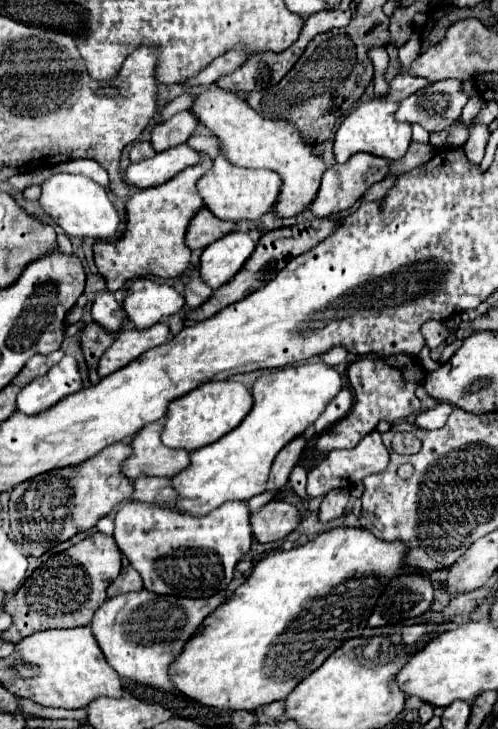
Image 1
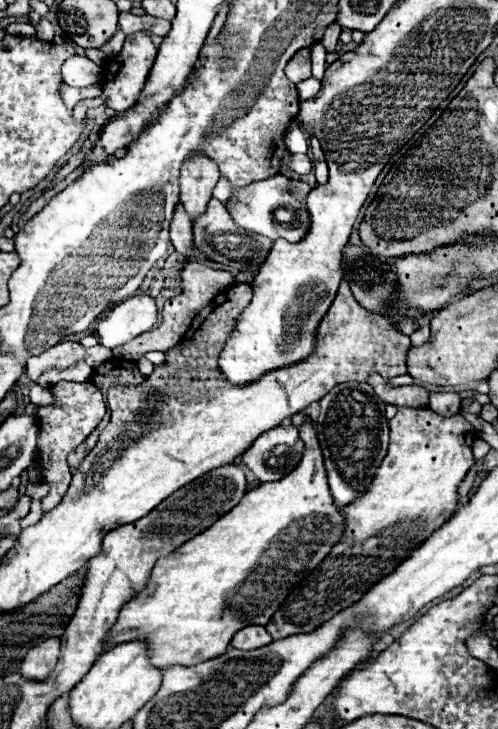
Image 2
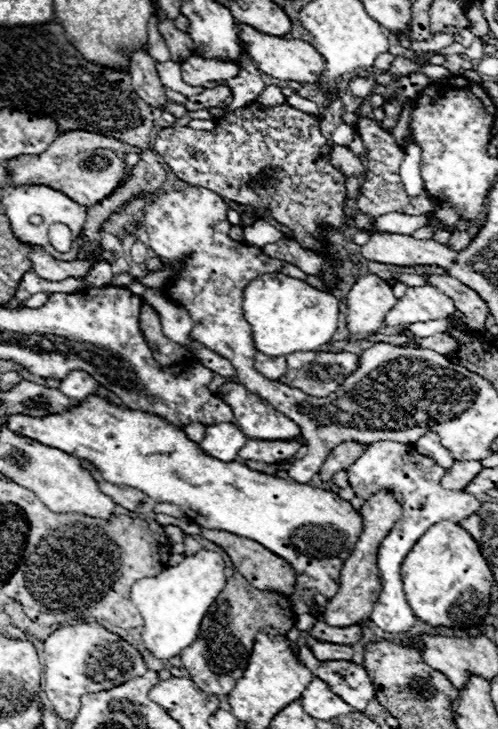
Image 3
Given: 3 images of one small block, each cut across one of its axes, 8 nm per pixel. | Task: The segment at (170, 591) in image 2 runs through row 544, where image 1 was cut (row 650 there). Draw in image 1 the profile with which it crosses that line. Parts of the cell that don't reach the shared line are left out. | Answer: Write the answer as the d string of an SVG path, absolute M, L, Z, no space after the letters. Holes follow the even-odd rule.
M332 528L304 546L268 554L254 566L250 578L206 616L200 630L194 632L184 650L172 660L168 670L172 684L184 696L218 710L254 712L260 706L284 700L342 642L362 634L380 592L398 576L402 566L404 546L384 544L364 528Z

